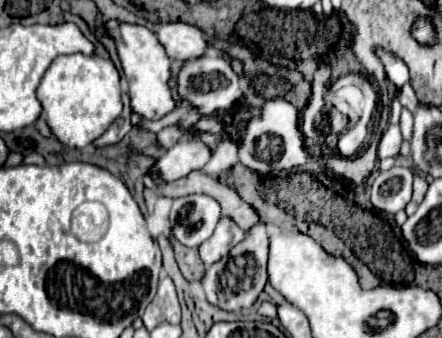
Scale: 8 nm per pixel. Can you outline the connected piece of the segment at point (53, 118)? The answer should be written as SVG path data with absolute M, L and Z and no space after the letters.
M62 55L46 69L36 97L46 115L46 123L52 135L66 147L82 149L94 143L110 123L120 115L120 75L110 59L98 55Z

